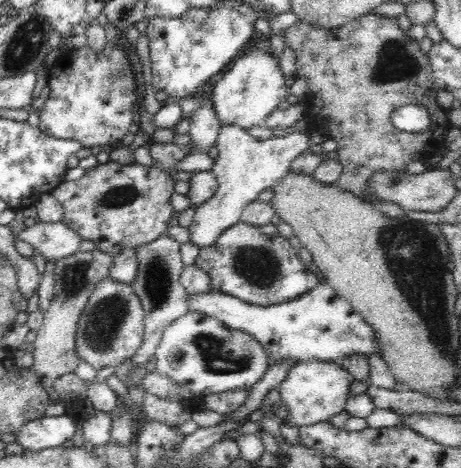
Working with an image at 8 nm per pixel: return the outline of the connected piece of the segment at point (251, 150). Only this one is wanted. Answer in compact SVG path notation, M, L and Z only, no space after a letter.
M225 123L220 126L220 132L217 133L216 148L219 150L218 156L213 160L212 174L216 175L218 186L214 196L207 200L205 204L196 208L194 221L189 228L190 242L200 247L200 249L215 244L218 237L225 229L231 228L240 221L244 208L248 204L256 201L260 192L270 189L281 177L288 172L290 163L302 154L310 146L310 133L294 131L293 133L282 133L278 136L272 136L266 140L257 139L251 136L246 129L239 125Z

